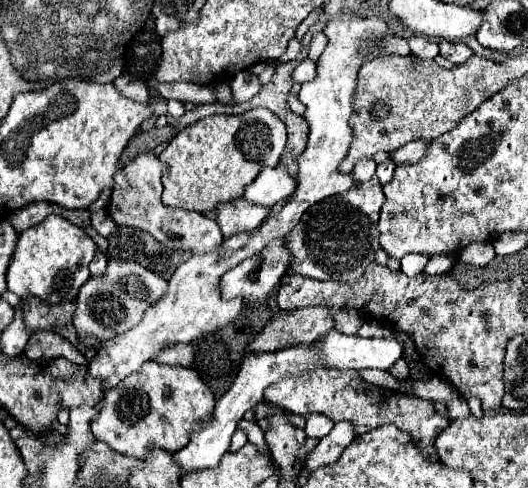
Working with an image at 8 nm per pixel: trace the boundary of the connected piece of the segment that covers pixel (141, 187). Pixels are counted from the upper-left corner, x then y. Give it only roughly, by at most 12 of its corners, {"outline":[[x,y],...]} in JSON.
{"outline":[[141,153],[113,177],[117,225],[171,249],[217,249],[213,219],[161,203],[165,163]]}

